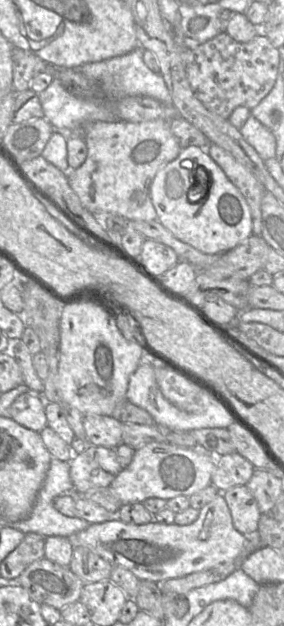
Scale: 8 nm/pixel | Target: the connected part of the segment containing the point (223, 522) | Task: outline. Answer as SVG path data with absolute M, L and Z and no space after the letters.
M221 492L211 502L202 507L199 510L198 518L188 525L162 524L154 520L147 524L135 525L124 523L114 517L106 522L90 524L86 529L68 538L73 548L78 546L87 547L111 565L118 565L128 569L140 581L148 580L155 583L184 577L233 561L240 555L247 541L247 537L234 528L230 510Z

